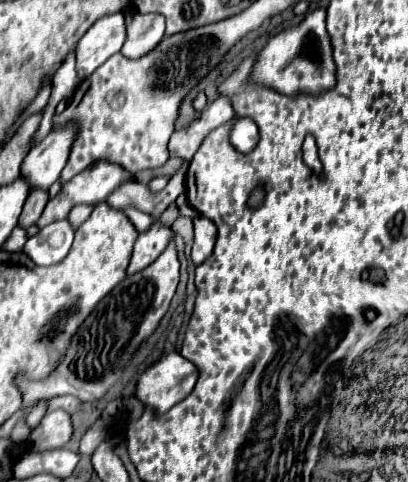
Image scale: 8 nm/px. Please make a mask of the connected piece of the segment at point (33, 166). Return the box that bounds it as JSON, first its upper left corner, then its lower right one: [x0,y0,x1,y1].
[21,122,77,190]

